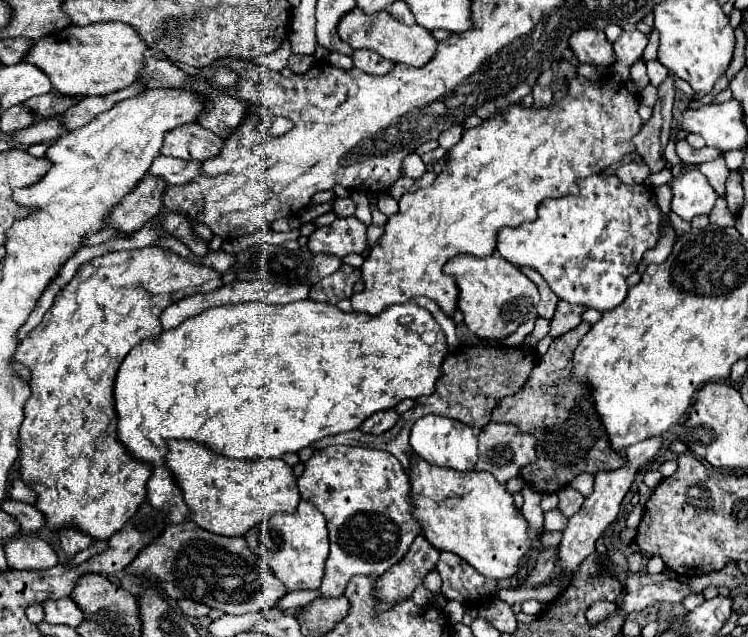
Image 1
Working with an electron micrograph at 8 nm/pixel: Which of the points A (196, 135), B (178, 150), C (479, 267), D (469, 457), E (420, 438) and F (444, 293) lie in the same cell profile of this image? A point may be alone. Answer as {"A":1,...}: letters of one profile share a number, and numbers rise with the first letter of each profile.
{"A":1,"B":1,"C":2,"D":3,"E":3,"F":4}

